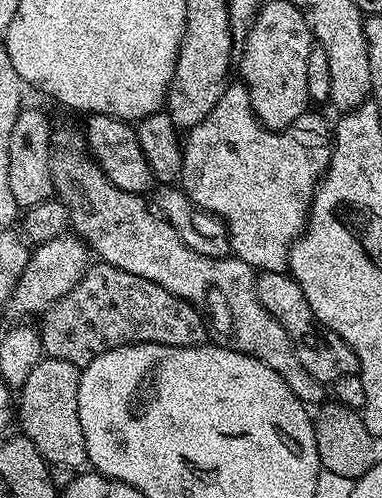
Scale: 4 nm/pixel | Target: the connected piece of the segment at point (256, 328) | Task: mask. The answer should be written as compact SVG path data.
M56 129L53 134L53 146L51 171L53 172L55 194L59 201L64 202L69 208L70 229L87 243L93 251L94 257L95 254L99 257L96 259L102 260L113 268L133 272L133 276L153 280L153 284L161 284L161 288L173 292L173 296L177 296L199 309L199 313L203 315L210 333L218 345L241 352L245 356L253 356L253 360L261 360L261 364L273 368L273 372L277 372L277 376L281 376L281 380L285 380L285 384L289 384L293 396L297 396L305 404L312 404L311 402L319 404L324 401L324 383L309 376L309 372L303 367L301 360L297 360L297 352L293 348L285 328L281 328L281 324L264 308L261 300L257 300L257 288L255 287L257 271L254 268L234 256L210 258L209 256L201 256L201 252L193 252L193 248L189 248L183 243L181 236L177 236L173 227L165 219L157 216L146 197L133 192L125 192L121 188L117 188L117 184L113 184L107 179L98 162L92 158L90 150L87 149L86 137L80 131L78 134L75 130Z

